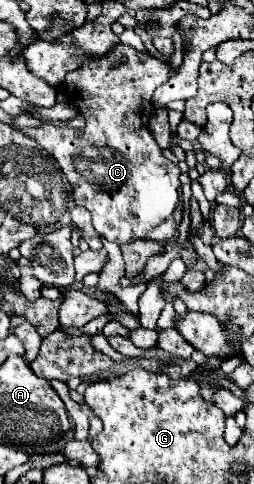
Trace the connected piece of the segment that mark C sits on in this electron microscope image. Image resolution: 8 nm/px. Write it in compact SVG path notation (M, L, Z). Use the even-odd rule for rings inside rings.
M118 43L106 57L88 61L66 75L68 97L86 119L82 129L42 125L22 131L34 137L58 161L62 173L72 183L74 203L86 207L92 213L94 229L116 245L136 239L170 243L182 221L180 169L162 155L148 131L148 117L154 109L152 93L168 77L168 67L162 61ZM122 55L126 55L126 63L120 63Z

